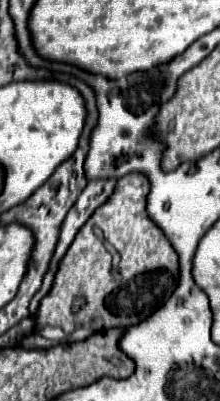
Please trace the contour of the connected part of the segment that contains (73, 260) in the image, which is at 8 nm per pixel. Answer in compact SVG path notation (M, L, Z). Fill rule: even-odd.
M129 173L119 179L115 195L103 207L99 207L99 211L95 211L89 223L83 225L59 263L55 283L37 311L37 327L55 325L75 341L83 341L101 329L127 329L145 321L177 289L179 255L161 227L155 225L147 215L149 189L151 183L143 173ZM95 225L103 231L103 239L111 243L121 257L121 281L113 281L111 277L111 255L95 237ZM75 295L83 295L87 299L85 307L77 315L71 313L71 301Z

